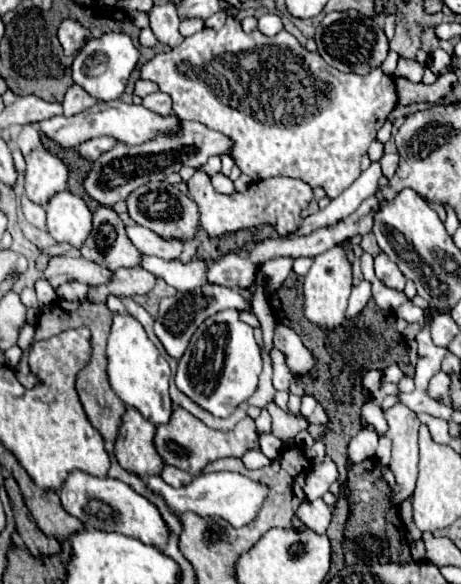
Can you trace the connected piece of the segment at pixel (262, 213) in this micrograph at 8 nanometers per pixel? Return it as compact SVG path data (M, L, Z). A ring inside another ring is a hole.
M195 172L187 182L189 196L197 202L201 212L201 226L211 238L219 238L223 234L231 234L245 228L257 228L261 224L271 224L279 236L293 234L297 226L301 226L301 212L313 200L313 188L303 180L295 178L269 178L251 184L247 192L233 192L233 194L217 194L211 186L211 180L203 172Z

